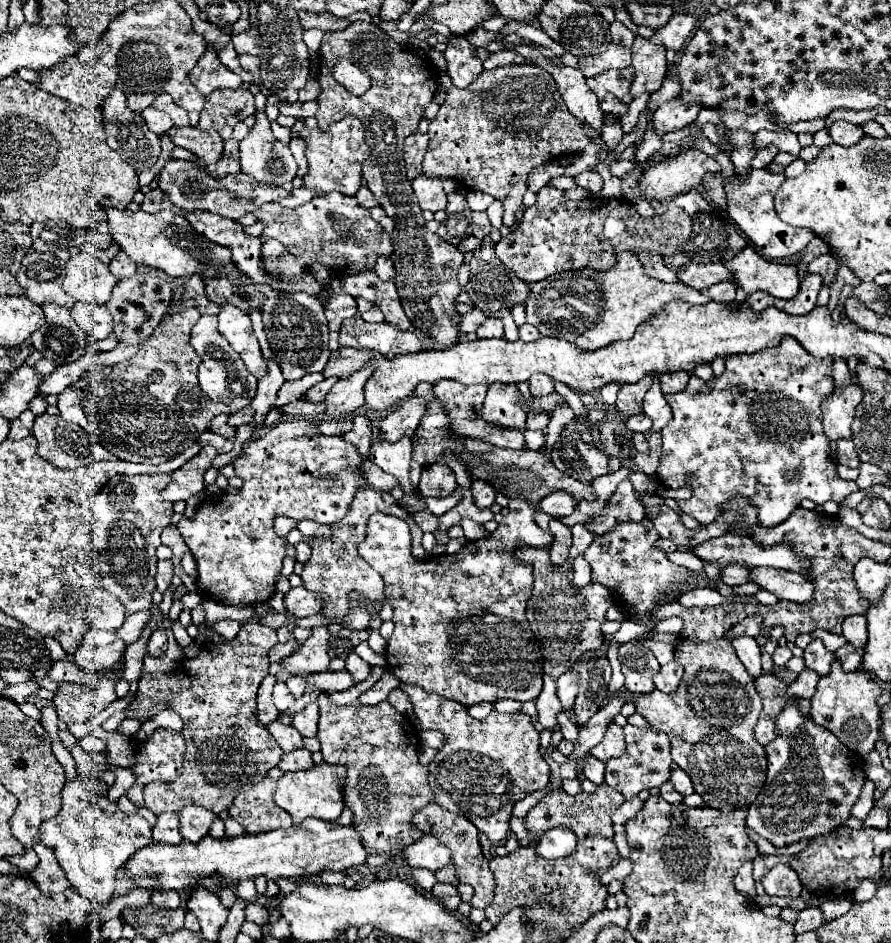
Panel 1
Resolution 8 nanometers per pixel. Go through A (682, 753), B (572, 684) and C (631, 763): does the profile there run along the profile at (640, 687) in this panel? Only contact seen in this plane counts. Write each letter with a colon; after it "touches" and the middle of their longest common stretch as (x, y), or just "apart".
A: touches (646, 693)
B: apart
C: apart

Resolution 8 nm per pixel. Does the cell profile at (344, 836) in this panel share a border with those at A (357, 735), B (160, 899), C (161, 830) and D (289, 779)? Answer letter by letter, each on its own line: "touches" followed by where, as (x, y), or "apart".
A: touches (359, 838)
B: touches (165, 890)
C: touches (174, 844)
D: touches (315, 817)

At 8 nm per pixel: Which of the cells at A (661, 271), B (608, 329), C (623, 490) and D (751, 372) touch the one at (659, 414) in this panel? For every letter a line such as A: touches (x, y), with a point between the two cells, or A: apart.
A: apart
B: apart
C: apart
D: touches (670, 409)

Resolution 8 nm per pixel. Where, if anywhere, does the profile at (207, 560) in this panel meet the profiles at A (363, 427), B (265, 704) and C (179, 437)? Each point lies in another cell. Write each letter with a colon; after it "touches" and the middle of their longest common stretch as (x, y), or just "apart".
A: touches (353, 445)
B: apart
C: apart

